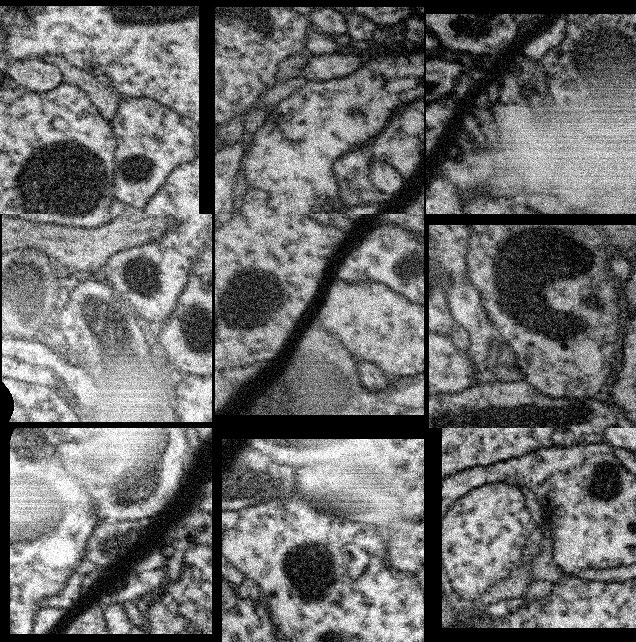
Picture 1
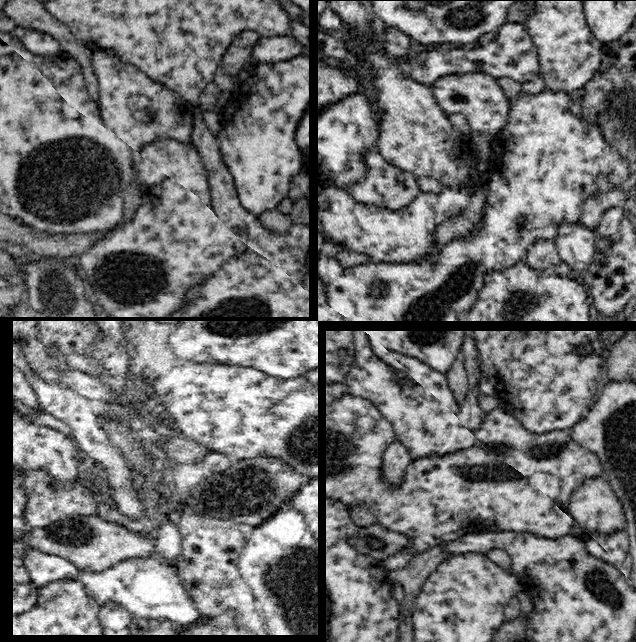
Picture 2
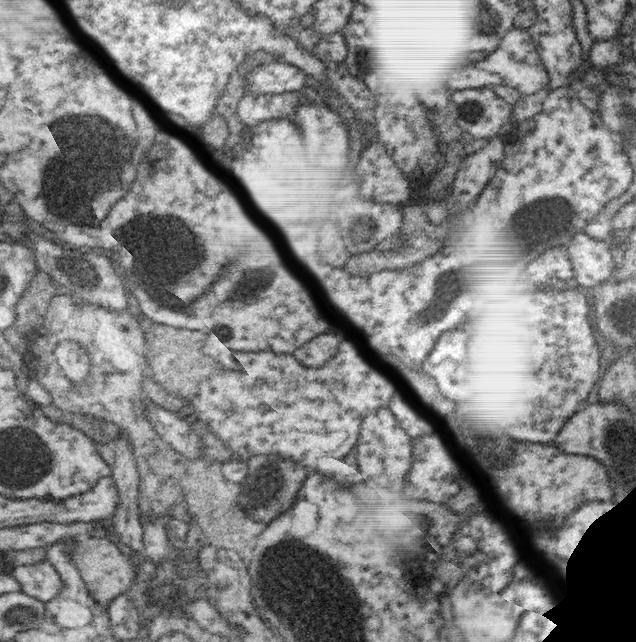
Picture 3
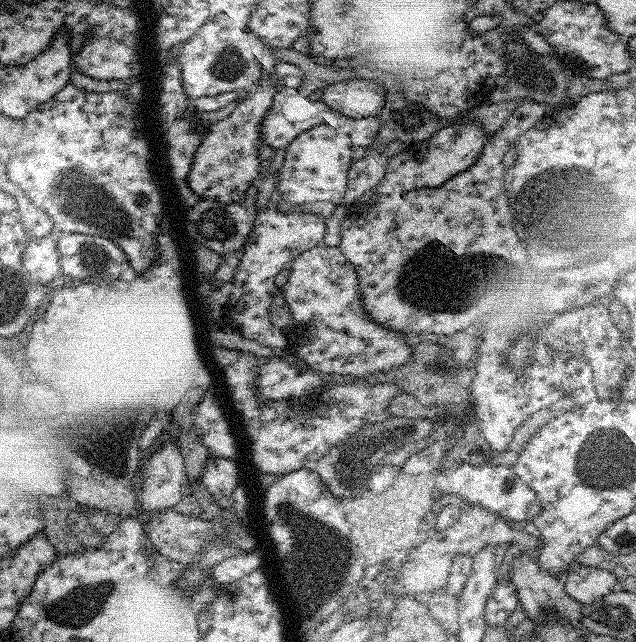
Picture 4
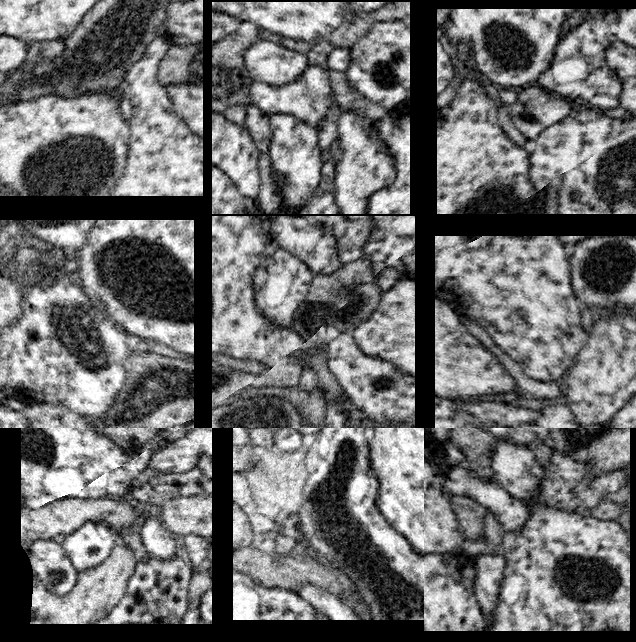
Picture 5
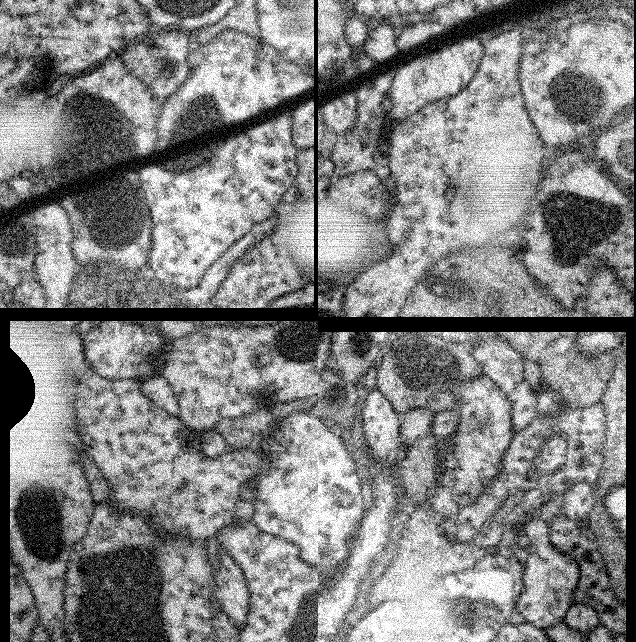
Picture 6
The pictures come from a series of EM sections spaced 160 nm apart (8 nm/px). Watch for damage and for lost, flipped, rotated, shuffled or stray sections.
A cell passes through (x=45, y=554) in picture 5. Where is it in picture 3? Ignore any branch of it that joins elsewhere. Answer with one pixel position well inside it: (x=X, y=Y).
(x=15, y=613)

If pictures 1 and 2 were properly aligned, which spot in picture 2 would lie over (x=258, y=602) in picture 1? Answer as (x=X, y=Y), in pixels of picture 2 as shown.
(x=260, y=617)

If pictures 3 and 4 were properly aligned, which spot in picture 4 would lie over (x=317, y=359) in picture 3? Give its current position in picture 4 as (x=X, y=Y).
(x=289, y=384)

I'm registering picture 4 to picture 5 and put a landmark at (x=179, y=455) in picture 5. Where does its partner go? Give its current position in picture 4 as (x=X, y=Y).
(x=490, y=487)

